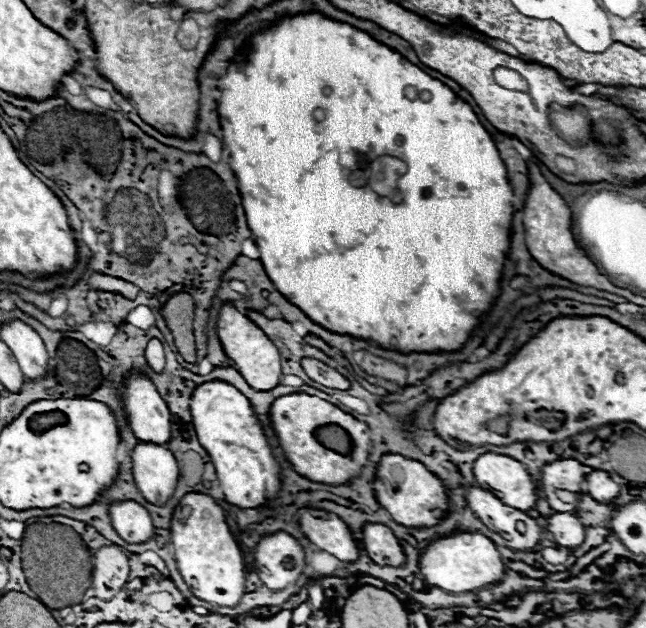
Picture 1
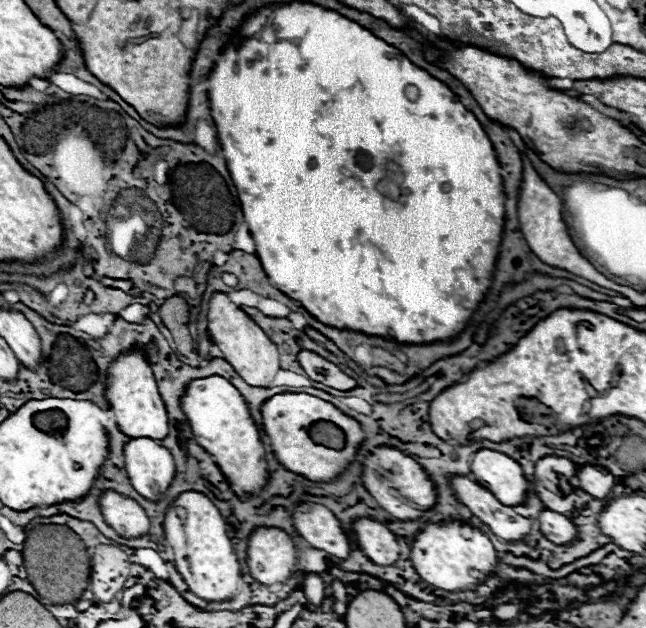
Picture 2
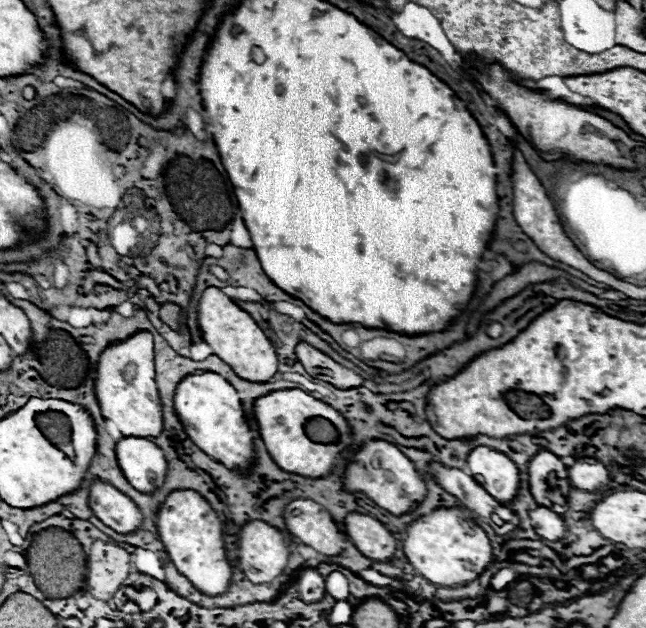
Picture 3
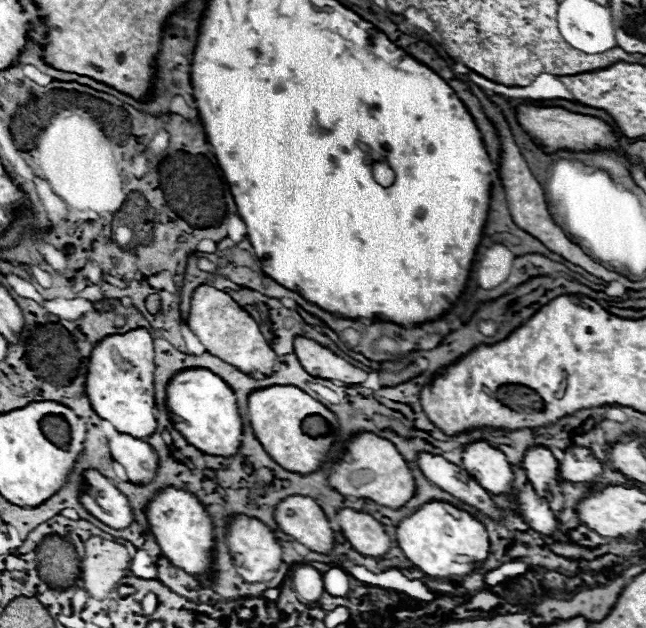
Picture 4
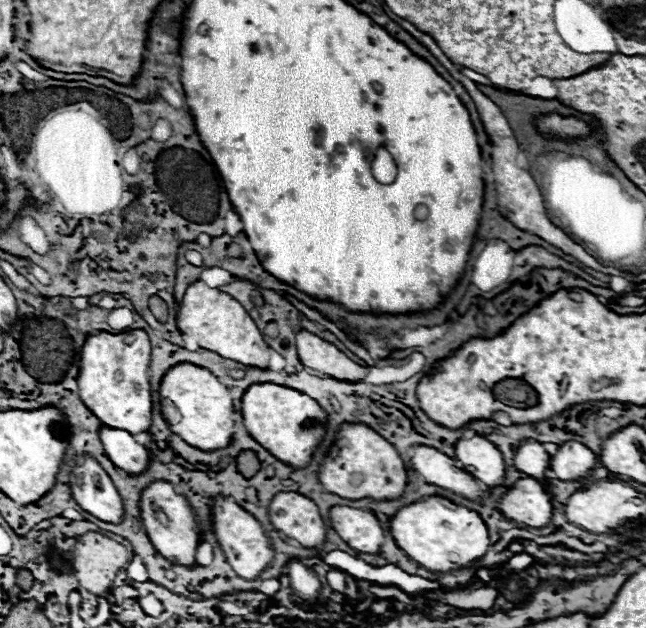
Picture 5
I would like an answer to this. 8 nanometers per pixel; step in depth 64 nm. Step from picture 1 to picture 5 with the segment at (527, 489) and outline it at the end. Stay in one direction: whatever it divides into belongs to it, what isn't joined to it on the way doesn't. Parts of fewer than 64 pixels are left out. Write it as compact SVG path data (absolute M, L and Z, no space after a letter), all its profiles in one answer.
M476 434L470 440L458 440L456 458L468 474L484 482L488 488L496 488L504 482L506 464L502 452L486 438Z

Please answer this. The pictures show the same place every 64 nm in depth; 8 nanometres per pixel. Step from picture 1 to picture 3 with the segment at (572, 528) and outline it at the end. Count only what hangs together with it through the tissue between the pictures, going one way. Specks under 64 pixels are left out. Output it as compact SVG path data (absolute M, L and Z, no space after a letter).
M538 506L534 512L532 512L532 522L534 522L534 528L536 532L546 538L546 540L552 540L552 542L558 542L564 538L566 534L566 522L560 514L544 508L544 506Z

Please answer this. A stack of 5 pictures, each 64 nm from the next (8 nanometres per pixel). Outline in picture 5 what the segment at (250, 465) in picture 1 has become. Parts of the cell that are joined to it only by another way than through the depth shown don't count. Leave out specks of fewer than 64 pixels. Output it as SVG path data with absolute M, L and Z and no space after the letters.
M180 364L168 370L168 374L162 378L160 384L160 396L174 402L178 412L182 414L182 420L176 426L170 426L174 434L178 434L186 444L200 448L204 452L226 448L234 434L234 402L228 392L228 388L214 376L212 372L192 366L192 364Z

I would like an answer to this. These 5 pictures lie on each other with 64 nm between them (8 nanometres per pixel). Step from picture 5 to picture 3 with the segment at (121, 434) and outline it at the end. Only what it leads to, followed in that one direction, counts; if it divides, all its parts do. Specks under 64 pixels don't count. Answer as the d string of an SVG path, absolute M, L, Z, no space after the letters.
M122 438L116 444L116 458L128 482L144 492L150 494L164 484L168 472L168 460L152 440L148 438Z

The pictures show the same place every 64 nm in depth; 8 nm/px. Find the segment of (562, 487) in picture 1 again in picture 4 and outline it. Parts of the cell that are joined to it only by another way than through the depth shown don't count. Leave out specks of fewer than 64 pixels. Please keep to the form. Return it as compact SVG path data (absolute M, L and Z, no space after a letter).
M532 448L524 456L526 476L540 498L544 498L552 512L560 512L562 504L562 480L560 480L560 462L548 448Z

